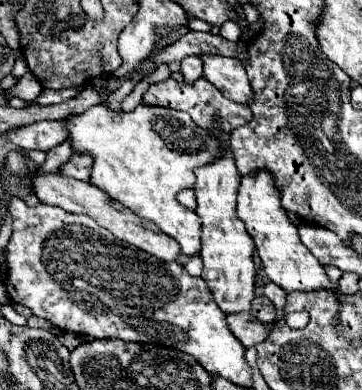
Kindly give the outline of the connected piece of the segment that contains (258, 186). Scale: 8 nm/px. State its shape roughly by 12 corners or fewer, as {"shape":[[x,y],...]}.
{"shape":[[266,169],[244,175],[238,217],[264,273],[290,291],[334,289]]}

